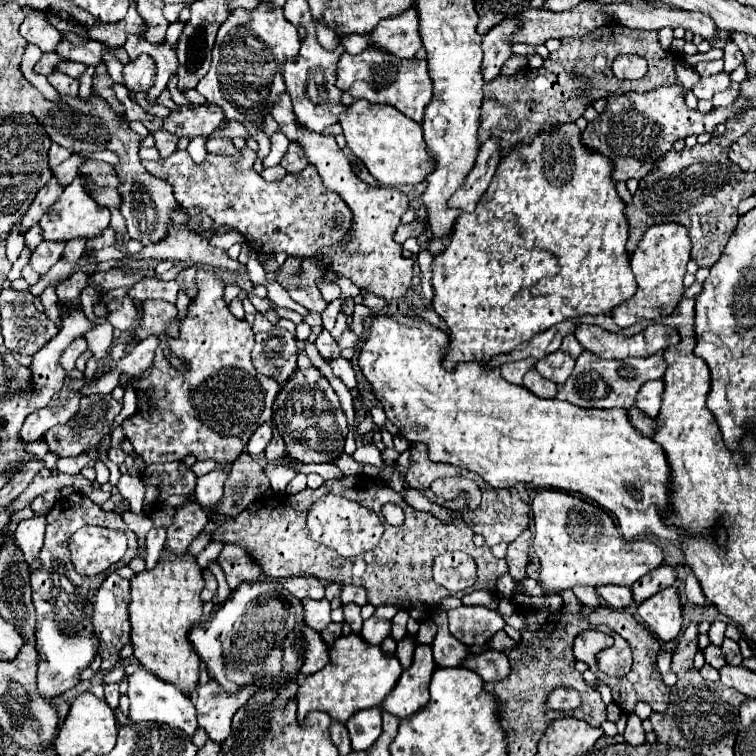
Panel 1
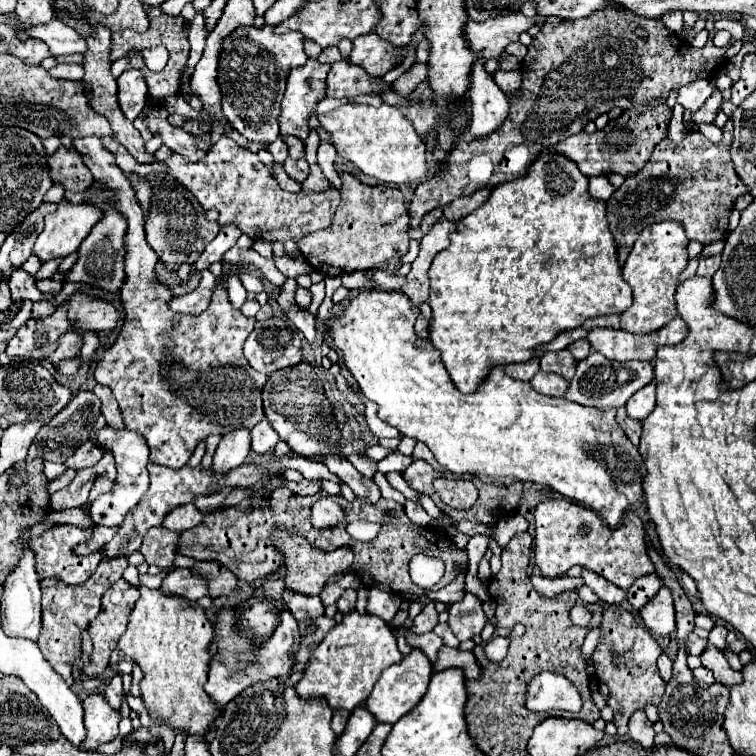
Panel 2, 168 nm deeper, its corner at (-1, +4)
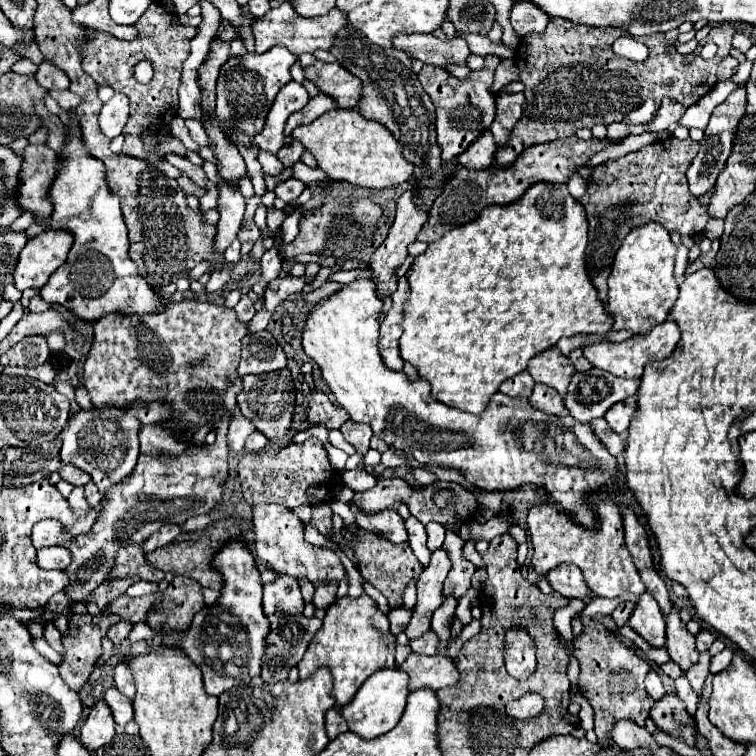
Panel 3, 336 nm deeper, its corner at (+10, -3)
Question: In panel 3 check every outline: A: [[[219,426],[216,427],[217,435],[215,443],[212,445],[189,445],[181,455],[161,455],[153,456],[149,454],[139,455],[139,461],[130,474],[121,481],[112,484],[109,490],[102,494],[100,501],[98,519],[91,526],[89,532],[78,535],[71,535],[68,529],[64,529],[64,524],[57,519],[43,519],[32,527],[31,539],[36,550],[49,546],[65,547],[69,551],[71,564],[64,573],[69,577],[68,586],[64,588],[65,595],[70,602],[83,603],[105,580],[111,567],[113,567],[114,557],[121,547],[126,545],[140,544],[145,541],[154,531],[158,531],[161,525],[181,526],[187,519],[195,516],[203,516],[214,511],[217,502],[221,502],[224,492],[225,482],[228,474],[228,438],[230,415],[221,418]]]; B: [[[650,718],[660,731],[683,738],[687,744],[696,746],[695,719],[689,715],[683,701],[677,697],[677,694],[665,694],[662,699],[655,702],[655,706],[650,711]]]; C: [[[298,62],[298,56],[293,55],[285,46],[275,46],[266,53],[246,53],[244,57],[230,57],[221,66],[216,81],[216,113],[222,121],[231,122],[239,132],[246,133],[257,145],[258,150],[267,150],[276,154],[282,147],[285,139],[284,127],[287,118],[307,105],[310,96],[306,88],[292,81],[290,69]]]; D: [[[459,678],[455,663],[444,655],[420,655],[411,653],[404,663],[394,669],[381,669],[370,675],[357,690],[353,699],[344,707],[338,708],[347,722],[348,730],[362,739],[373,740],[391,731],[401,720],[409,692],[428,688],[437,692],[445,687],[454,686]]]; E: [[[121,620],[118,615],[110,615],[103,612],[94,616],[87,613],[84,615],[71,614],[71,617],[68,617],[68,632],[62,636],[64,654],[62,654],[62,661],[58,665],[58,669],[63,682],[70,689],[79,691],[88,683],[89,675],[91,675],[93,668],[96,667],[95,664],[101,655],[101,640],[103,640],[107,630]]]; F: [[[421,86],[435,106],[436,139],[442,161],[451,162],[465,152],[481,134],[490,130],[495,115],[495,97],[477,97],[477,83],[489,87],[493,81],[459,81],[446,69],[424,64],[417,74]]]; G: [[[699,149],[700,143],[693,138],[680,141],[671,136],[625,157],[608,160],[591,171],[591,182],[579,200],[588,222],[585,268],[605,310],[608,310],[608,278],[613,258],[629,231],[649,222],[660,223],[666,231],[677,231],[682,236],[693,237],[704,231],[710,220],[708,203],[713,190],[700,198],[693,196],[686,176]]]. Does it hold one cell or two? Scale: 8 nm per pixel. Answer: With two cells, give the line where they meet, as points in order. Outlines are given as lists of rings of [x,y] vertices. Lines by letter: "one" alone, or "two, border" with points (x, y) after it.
A: one
B: one
C: two, border (291, 81), (287, 82), (274, 96), (266, 113), (262, 129), (252, 140)
D: two, border (397, 668), (400, 668), (405, 673), (409, 691)
E: one
F: one
G: one

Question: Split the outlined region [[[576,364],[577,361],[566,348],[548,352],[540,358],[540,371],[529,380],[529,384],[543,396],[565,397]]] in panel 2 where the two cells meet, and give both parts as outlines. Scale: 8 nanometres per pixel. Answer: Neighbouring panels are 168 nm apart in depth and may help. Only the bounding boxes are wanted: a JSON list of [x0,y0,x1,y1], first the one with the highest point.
[[540,348,577,380],[529,371,569,397]]

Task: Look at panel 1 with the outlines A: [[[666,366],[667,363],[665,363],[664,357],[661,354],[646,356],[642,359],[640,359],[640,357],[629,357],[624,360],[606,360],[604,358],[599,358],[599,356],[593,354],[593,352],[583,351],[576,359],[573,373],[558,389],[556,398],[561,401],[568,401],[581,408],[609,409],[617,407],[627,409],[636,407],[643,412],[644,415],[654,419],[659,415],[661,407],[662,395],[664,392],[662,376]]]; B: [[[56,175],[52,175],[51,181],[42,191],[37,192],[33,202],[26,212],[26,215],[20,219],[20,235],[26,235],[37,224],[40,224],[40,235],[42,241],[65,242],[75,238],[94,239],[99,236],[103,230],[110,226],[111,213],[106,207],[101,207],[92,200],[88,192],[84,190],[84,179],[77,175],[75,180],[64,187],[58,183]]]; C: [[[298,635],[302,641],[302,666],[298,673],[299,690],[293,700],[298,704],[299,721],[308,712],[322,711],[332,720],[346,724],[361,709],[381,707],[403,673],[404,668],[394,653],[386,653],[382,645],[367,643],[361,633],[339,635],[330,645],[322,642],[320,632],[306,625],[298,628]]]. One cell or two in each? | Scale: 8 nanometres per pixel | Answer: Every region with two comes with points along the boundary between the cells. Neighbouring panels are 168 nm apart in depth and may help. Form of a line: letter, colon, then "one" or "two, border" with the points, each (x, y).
A: two, border (661, 379), (656, 378), (647, 381), (639, 389), (634, 397), (635, 406)
B: two, border (64, 187), (41, 217), (40, 223)
C: two, border (328, 645), (327, 661), (323, 666), (301, 677)

